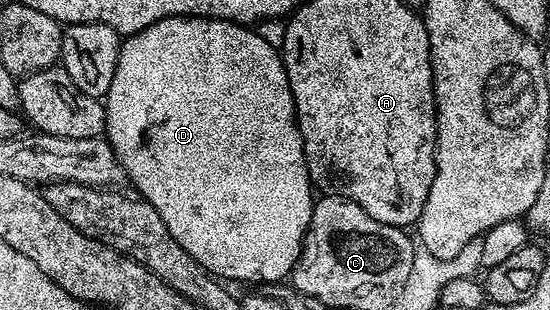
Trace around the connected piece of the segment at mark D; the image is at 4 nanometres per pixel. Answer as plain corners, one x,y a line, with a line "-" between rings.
169,16
152,22
144,30
125,37
116,62
116,74
104,97
106,105
106,130
104,139
110,143
120,166
126,171
126,180
164,218
168,234
180,242
184,250
205,268
211,276
223,281
243,280
246,286
265,286
285,281
294,271
294,263
302,252
302,241
310,228
310,219
316,199
310,182
310,171
298,129
298,116
294,112
292,86
284,70
281,51
274,48
253,27
235,24
233,20
216,20
213,16

